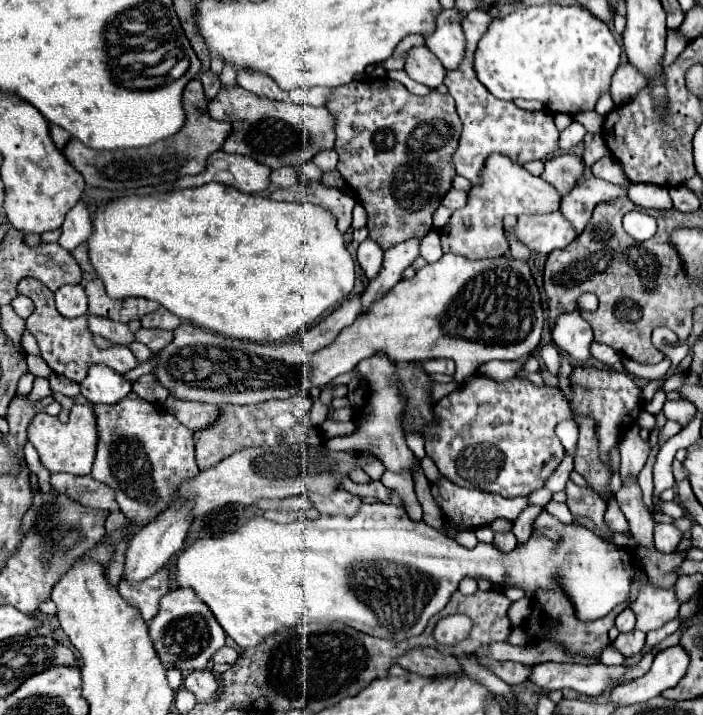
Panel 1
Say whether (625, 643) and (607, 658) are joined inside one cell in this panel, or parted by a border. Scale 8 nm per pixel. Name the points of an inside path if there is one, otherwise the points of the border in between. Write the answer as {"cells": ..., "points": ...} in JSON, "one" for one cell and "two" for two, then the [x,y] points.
{"cells":"two","points":[[611,643],[612,646],[616,650],[618,650],[620,654],[623,654],[625,656],[625,659],[629,661]]}

